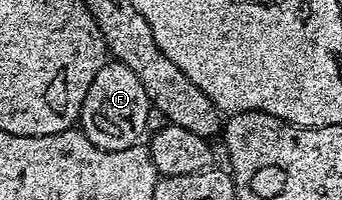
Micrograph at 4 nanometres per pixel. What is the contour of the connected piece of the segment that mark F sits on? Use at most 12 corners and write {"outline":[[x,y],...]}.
{"outline":[[107,61],[79,127],[104,151],[146,138],[151,104],[127,65]]}

